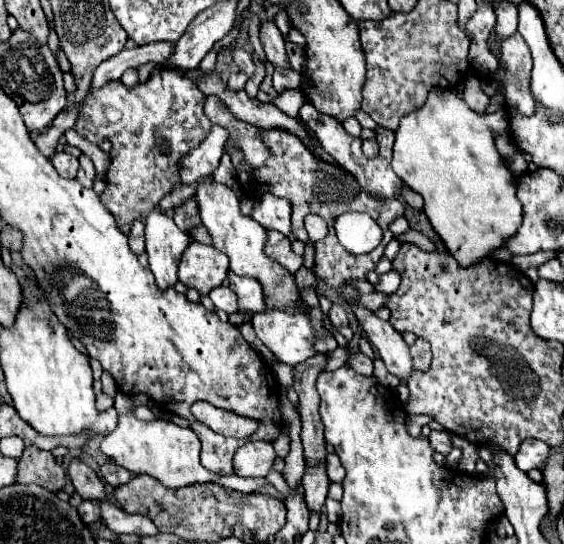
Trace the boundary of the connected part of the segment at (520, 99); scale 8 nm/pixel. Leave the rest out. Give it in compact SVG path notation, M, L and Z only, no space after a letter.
M514 33L506 41L502 41L502 63L506 67L506 77L504 77L506 105L510 109L518 109L524 115L532 115L534 99L528 91L528 81L532 73L532 57L520 33Z

